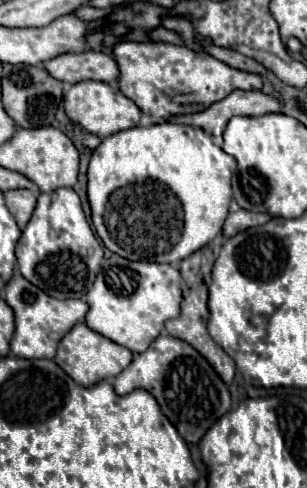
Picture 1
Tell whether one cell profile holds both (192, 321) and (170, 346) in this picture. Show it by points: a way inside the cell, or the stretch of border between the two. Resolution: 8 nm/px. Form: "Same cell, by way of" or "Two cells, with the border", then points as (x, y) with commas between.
Two cells, with the border (164, 331), (168, 335), (182, 339), (182, 341), (187, 341), (192, 345), (210, 363), (216, 370), (216, 373), (219, 373), (222, 381), (229, 386)

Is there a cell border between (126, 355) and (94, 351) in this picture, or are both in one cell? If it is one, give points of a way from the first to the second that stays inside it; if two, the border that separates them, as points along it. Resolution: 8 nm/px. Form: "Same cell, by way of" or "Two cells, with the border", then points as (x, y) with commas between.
Same cell, by way of (101, 354), (94, 354)

